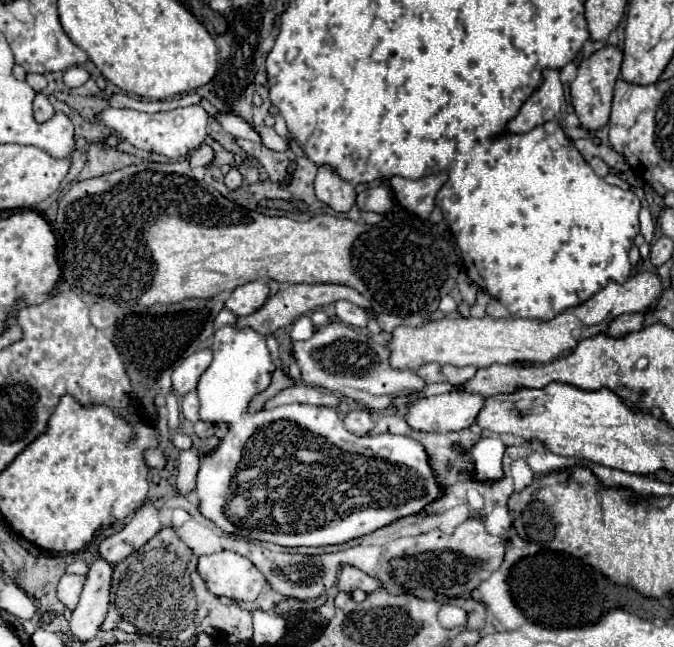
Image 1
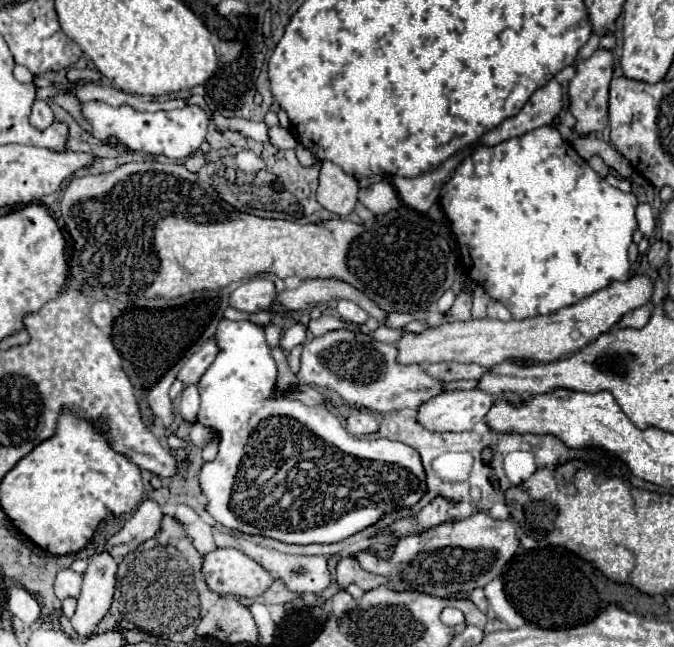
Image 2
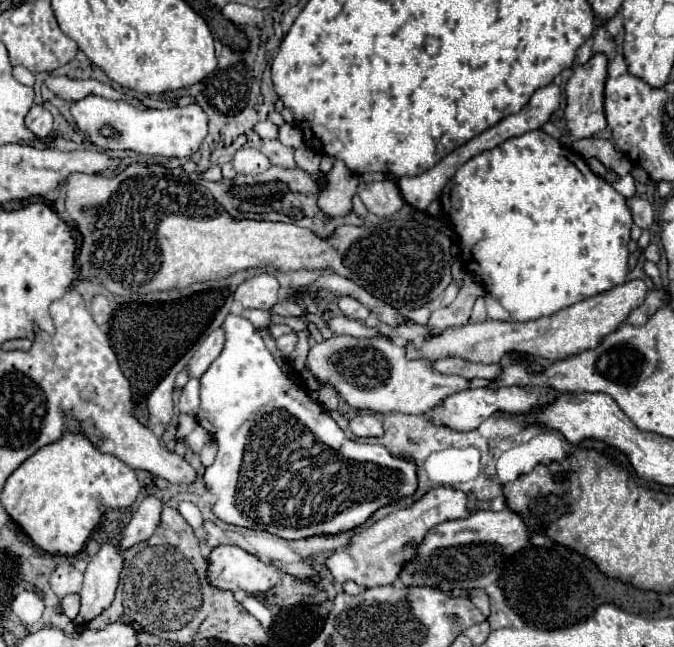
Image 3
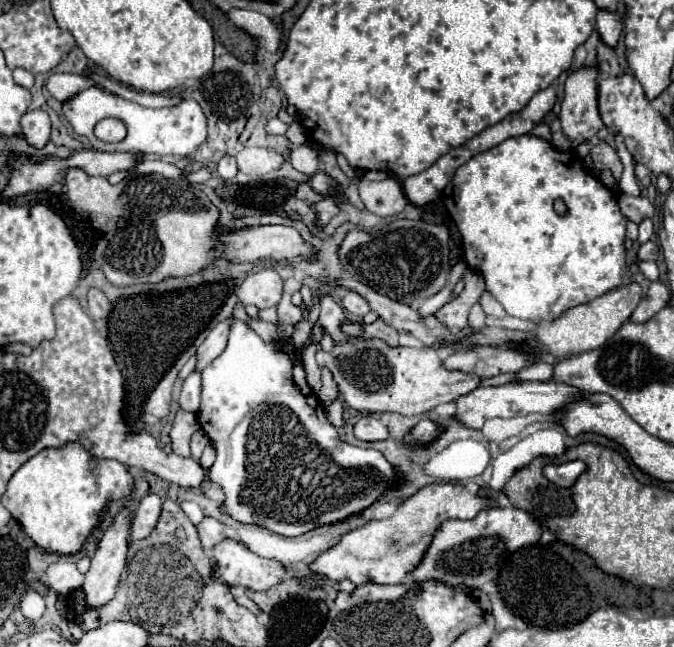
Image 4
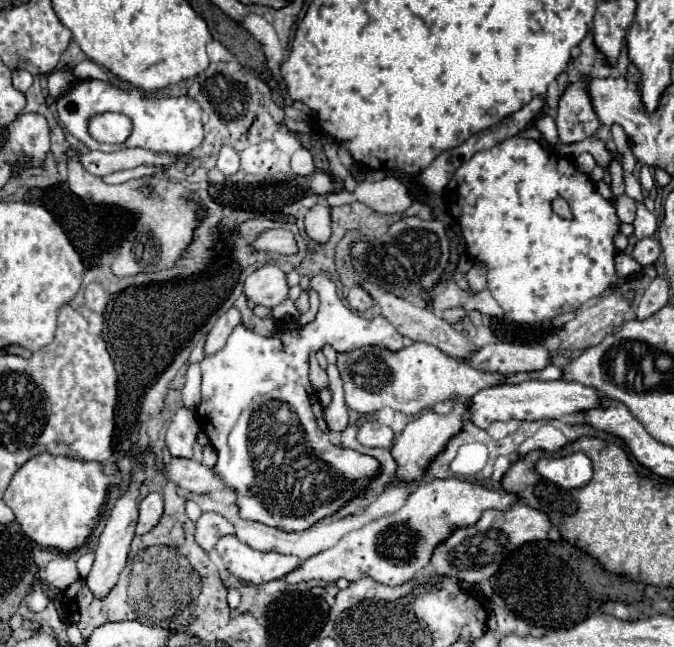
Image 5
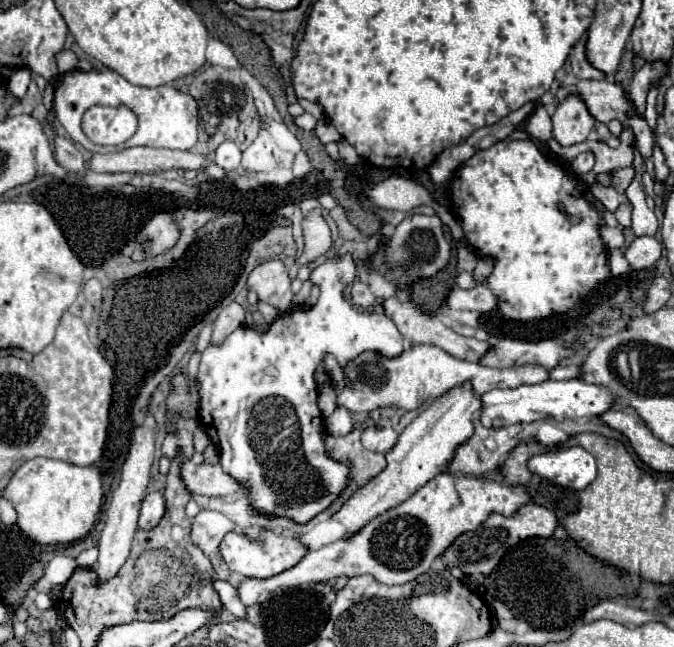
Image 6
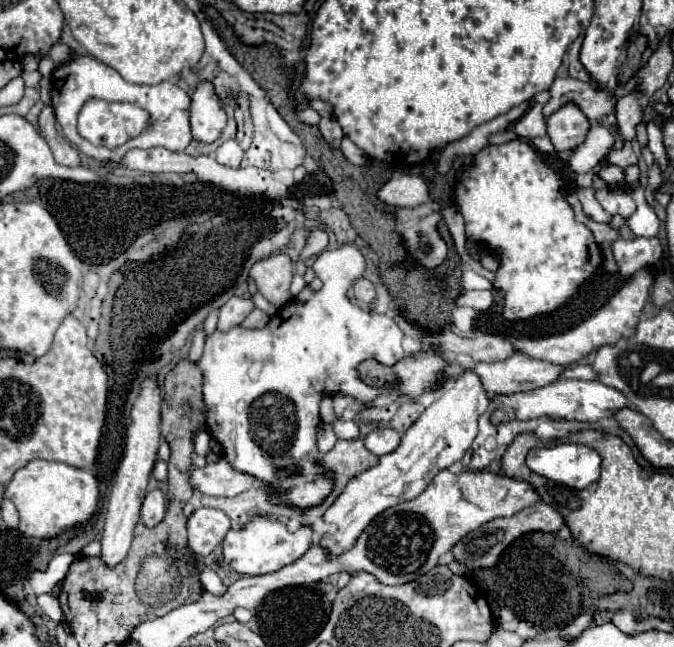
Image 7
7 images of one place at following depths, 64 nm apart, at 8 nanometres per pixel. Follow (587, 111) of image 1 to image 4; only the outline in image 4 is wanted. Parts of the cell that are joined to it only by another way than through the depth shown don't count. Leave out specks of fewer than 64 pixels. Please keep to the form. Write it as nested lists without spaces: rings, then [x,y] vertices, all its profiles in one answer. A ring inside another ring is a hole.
[[[582,66],[574,70],[564,88],[560,122],[572,142],[584,142],[604,128],[598,112],[598,68]]]

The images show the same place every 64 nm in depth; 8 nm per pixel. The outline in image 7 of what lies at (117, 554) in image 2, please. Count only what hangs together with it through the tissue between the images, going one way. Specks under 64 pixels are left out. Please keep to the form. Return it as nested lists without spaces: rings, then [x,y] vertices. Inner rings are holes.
[[[152,490],[146,494],[144,502],[142,502],[142,522],[148,528],[154,528],[162,522],[166,512],[166,498],[160,490]]]

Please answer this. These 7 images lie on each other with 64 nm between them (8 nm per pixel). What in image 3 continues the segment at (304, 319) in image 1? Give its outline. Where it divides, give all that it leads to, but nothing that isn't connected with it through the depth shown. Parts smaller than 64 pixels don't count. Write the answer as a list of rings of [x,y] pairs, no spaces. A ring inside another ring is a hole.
[[[290,332],[290,334],[284,334],[282,338],[278,338],[278,340],[276,340],[276,346],[280,348],[280,352],[282,352],[284,356],[288,356],[288,354],[294,350],[296,342],[298,342],[296,332]]]

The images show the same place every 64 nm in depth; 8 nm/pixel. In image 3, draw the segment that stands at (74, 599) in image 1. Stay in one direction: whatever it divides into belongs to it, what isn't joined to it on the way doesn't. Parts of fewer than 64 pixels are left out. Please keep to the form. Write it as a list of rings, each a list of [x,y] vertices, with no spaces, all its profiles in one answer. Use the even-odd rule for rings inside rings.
[[[58,566],[50,576],[50,586],[58,598],[64,598],[66,594],[78,594],[82,588],[82,574],[70,566]]]

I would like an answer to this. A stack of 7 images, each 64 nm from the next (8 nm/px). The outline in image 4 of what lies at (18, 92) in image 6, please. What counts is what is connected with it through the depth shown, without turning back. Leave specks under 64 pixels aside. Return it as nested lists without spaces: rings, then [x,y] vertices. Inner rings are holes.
[[[16,68],[14,70],[14,80],[24,88],[32,88],[32,84],[34,84],[34,76],[24,68]]]

